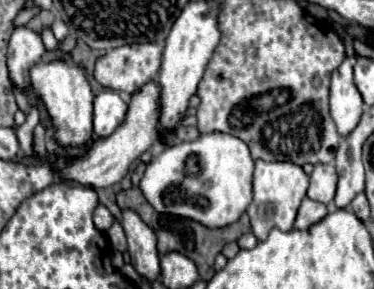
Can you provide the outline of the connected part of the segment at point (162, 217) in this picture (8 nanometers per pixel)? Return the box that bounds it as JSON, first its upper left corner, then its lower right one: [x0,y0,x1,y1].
[118,188,250,270]

